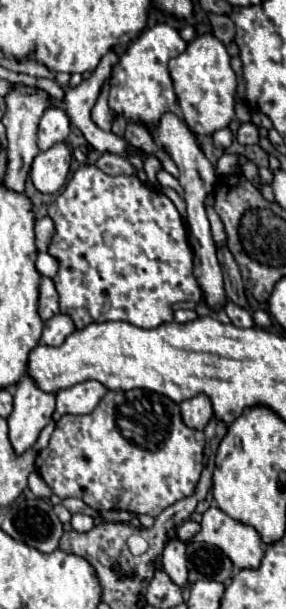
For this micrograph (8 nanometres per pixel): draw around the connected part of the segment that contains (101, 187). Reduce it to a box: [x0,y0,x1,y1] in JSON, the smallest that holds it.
[48,165,202,329]

